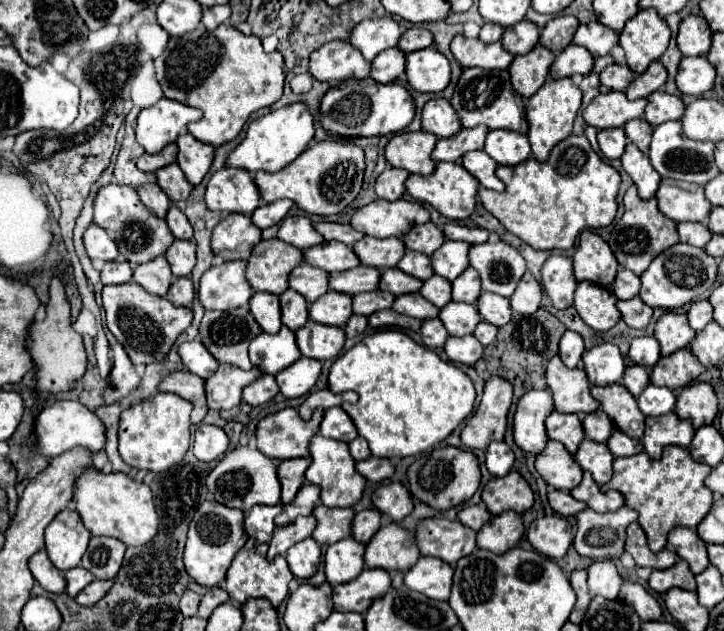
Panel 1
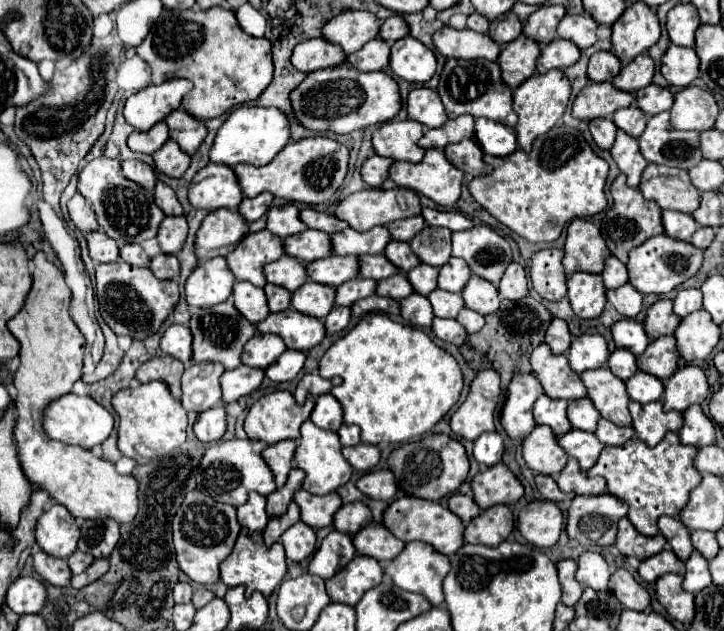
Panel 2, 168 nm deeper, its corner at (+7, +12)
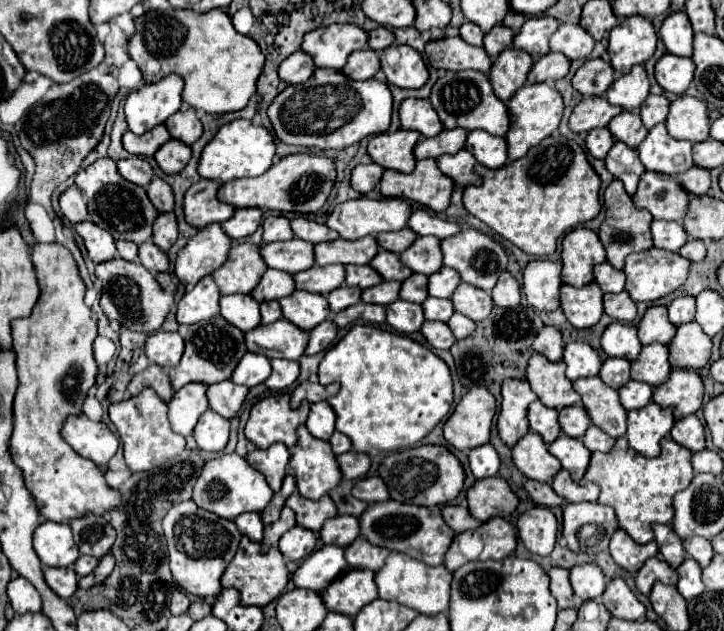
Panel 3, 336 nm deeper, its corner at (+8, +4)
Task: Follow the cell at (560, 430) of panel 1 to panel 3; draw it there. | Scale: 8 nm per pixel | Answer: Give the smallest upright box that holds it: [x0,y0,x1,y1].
[528,402,560,444]

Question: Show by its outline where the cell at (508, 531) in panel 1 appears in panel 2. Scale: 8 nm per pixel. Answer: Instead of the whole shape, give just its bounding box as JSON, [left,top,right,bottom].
[465,504,515,546]

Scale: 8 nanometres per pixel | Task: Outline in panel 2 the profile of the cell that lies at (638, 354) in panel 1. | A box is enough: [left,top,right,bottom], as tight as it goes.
[611,318,649,356]

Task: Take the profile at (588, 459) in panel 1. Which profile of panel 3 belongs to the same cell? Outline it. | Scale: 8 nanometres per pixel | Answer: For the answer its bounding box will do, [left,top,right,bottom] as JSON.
[548,436,590,482]

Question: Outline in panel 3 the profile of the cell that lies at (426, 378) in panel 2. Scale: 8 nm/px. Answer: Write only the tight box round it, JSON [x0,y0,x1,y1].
[318,324,452,452]

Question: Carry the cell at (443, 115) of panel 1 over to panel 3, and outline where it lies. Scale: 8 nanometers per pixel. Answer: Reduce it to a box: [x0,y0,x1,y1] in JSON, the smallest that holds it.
[400,98,442,138]

